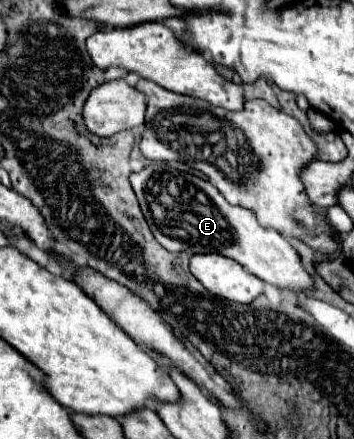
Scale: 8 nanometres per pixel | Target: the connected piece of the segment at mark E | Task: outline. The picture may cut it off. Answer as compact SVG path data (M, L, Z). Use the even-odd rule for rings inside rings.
M149 164L139 172L129 176L131 186L137 194L143 216L155 236L155 240L171 250L171 252L191 252L191 254L209 254L217 252L227 258L243 264L251 274L261 280L289 288L293 292L309 292L313 286L309 274L301 266L297 250L287 242L285 236L277 234L277 230L261 228L257 216L243 206L231 206L223 194L209 182L167 164Z

